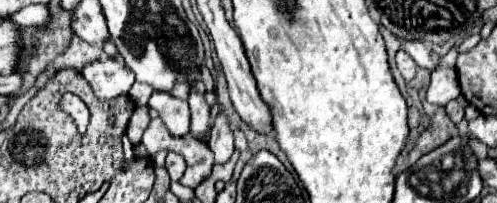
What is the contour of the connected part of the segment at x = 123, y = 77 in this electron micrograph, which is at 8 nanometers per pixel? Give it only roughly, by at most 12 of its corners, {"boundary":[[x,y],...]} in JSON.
{"boundary":[[122,62],[84,66],[98,100],[128,94],[135,74]]}

